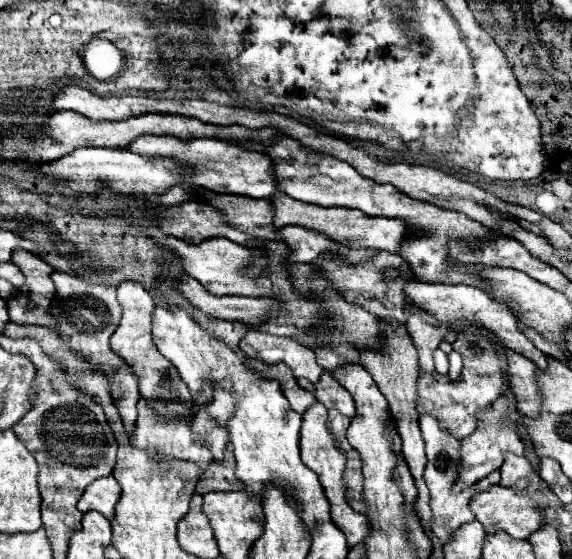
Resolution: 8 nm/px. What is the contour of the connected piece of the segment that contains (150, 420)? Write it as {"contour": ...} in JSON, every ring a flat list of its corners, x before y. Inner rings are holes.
{"contour":[[140,399,138,403,138,421,136,421,136,437,132,439,132,445,138,447,138,449,144,449,144,451,154,451,156,453,162,453,162,455,168,455,168,457,176,457,176,459,182,459,182,461,192,461,198,465,198,473,202,475,204,469,212,463,212,455,210,451,198,443,198,439,192,443,192,437,196,437,188,423,180,417,170,417,168,421,160,421,160,417,146,405,144,399]]}

